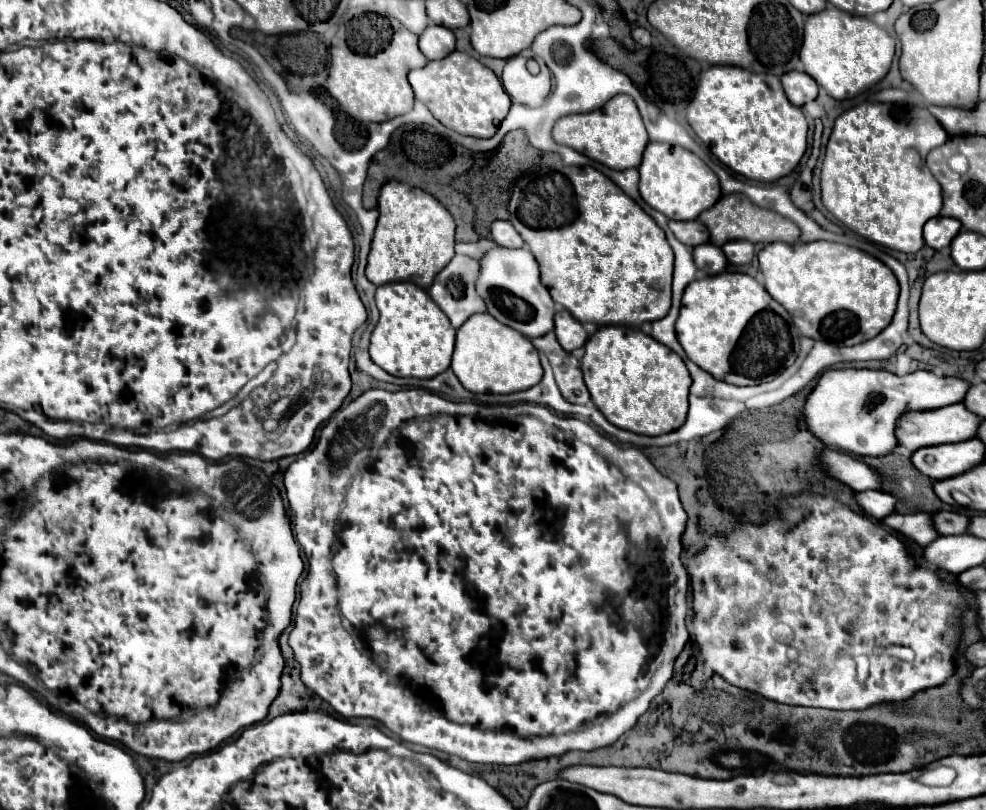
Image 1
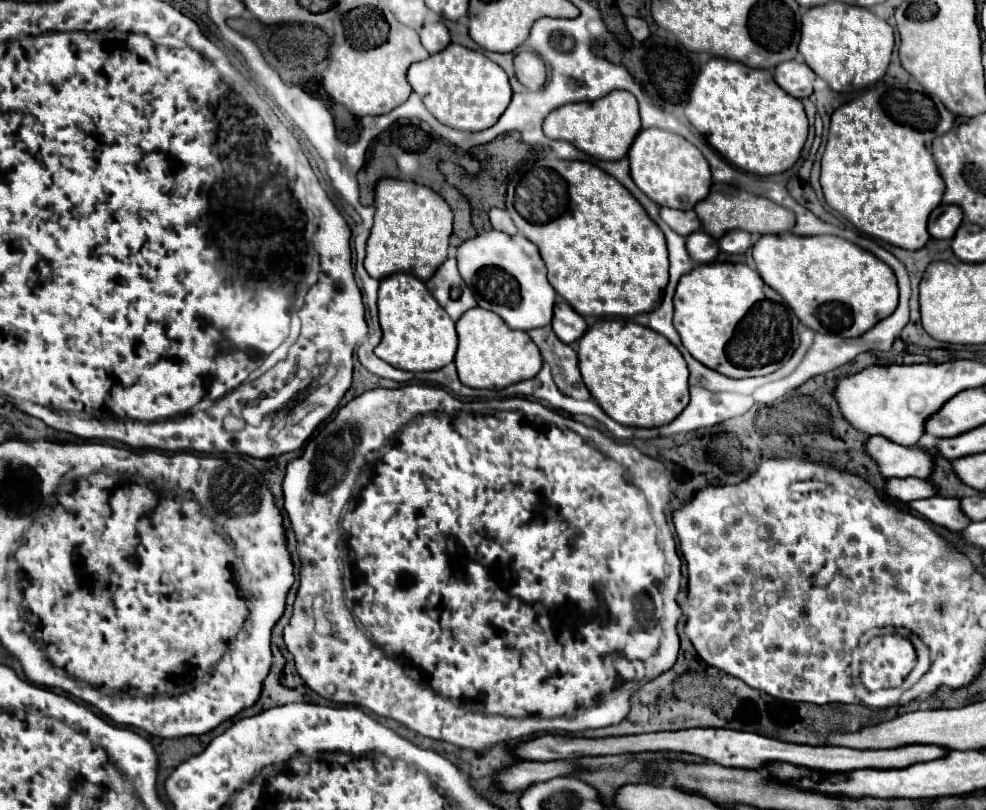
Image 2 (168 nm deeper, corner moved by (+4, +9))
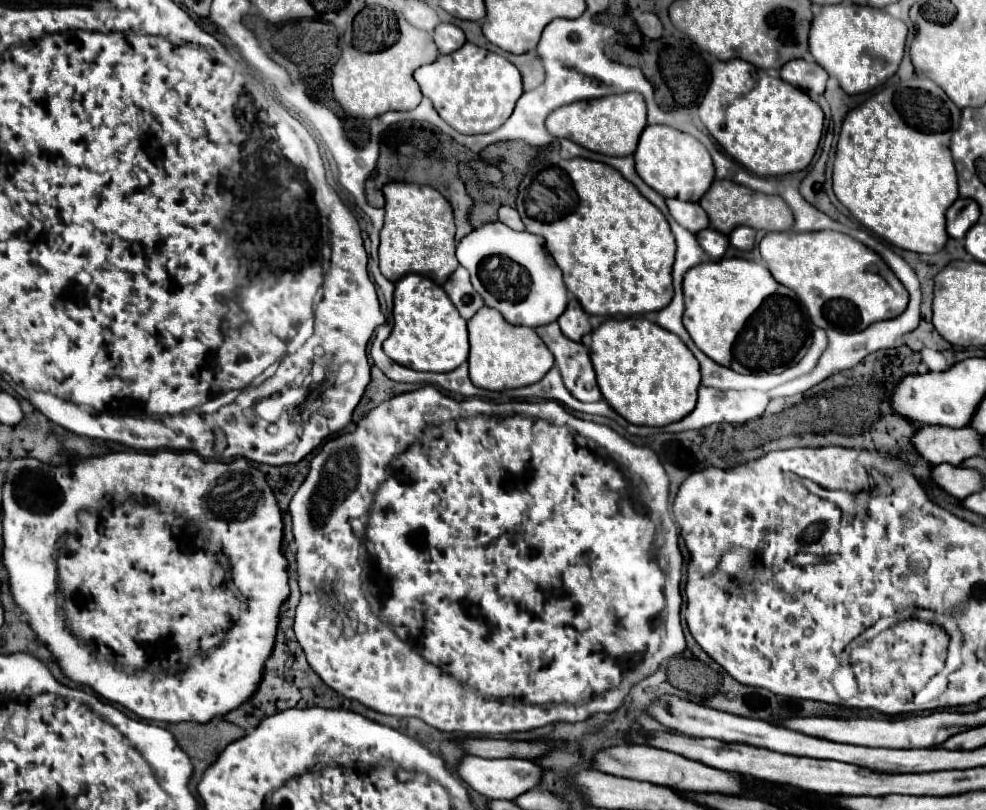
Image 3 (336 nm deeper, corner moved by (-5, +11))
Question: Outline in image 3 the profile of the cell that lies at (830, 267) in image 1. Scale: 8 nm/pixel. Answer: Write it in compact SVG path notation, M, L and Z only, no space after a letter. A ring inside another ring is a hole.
M838 231L766 233L758 247L772 277L800 297L816 327L862 331L876 321L898 317L908 307L908 293L892 269L876 251L850 235Z

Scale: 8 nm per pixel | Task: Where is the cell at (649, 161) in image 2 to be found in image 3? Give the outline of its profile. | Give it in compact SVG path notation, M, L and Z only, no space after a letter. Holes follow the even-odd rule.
M648 125L642 131L634 161L636 173L642 177L642 181L664 197L698 201L714 181L714 163L708 149L692 135L666 125Z

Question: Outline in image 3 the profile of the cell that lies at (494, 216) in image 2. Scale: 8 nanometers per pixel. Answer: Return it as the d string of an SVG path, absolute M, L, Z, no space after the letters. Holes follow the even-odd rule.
M504 205L504 207L498 211L498 217L500 217L500 221L502 221L504 225L508 225L508 227L514 229L514 231L522 231L522 229L524 229L524 223L522 223L522 219L520 219L520 215L518 215L518 211L516 211L514 207Z

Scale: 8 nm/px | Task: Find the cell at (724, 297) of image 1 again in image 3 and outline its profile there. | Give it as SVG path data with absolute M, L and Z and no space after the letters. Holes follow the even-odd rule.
M720 259L720 261L706 261L706 263L700 263L696 267L692 267L686 275L684 275L684 327L686 331L690 333L692 341L696 343L696 347L700 351L704 351L710 359L718 361L720 365L728 365L730 359L732 359L732 343L736 341L738 333L742 331L744 323L748 321L748 317L760 307L760 303L772 295L772 293L778 293L780 289L780 283L770 275L770 271L756 263L756 261L748 261L748 259Z

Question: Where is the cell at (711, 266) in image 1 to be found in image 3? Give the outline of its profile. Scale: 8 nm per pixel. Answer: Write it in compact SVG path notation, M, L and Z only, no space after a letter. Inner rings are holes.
M708 227L704 229L702 233L696 233L696 239L700 243L700 247L706 251L706 255L712 259L712 261L718 261L726 255L726 249L728 249L728 237L724 233L718 233L716 229Z

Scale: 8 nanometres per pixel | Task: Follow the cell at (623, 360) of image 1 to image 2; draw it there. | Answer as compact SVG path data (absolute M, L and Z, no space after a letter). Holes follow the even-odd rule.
M601 319L577 343L579 371L601 409L629 427L671 423L689 403L689 369L663 335L629 319Z

